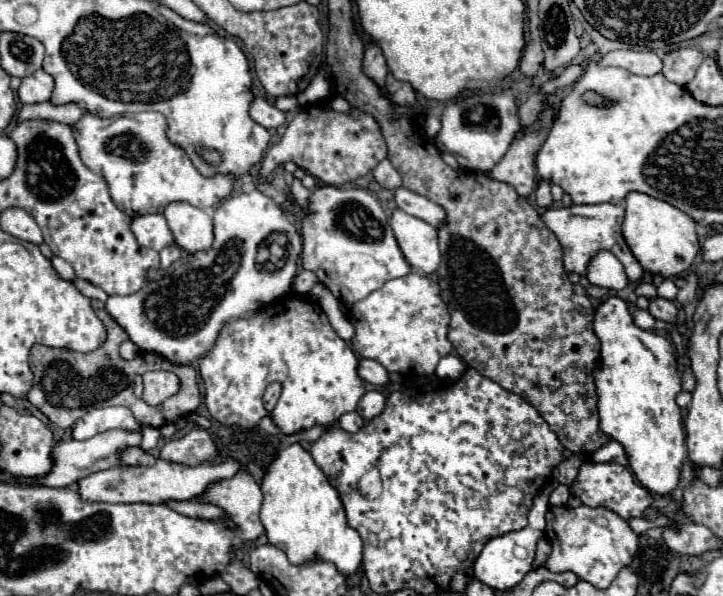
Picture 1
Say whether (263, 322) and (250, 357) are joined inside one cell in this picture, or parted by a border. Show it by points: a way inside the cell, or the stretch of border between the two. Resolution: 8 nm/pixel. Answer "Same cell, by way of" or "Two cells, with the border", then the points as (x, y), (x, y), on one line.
Same cell, by way of (261, 339)

